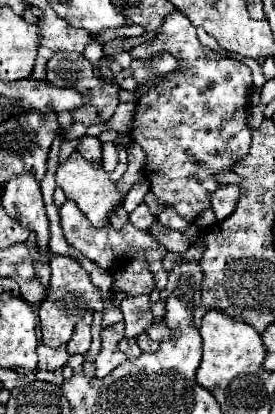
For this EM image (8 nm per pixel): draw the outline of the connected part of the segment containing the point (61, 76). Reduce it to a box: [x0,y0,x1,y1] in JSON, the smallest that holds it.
[47,52,119,126]

